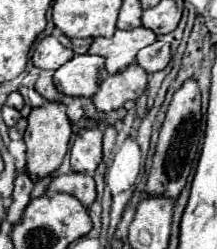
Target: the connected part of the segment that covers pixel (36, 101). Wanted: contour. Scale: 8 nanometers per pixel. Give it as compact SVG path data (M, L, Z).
M22 87L20 93L22 93L25 103L32 108L42 106L46 102L34 88Z

